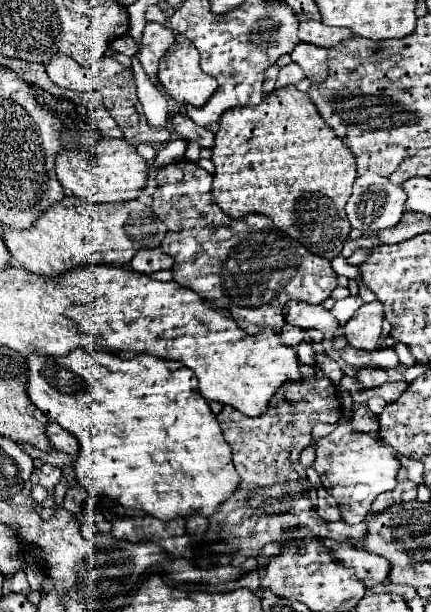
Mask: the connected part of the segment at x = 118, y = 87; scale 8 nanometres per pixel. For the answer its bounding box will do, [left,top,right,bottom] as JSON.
[45,54,159,144]

